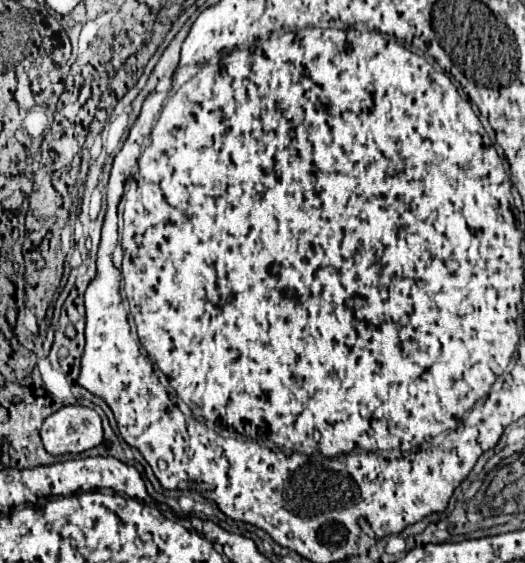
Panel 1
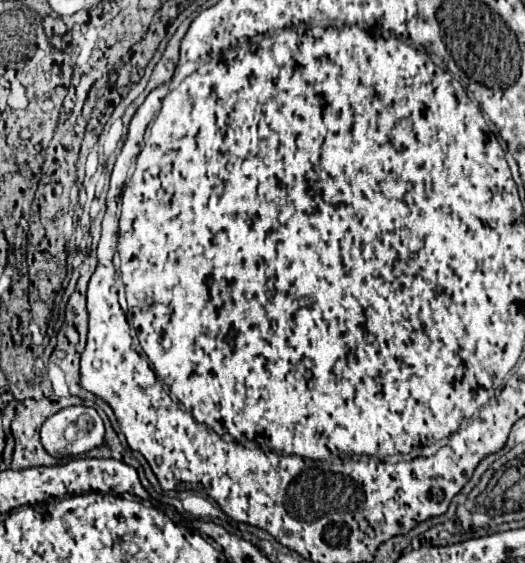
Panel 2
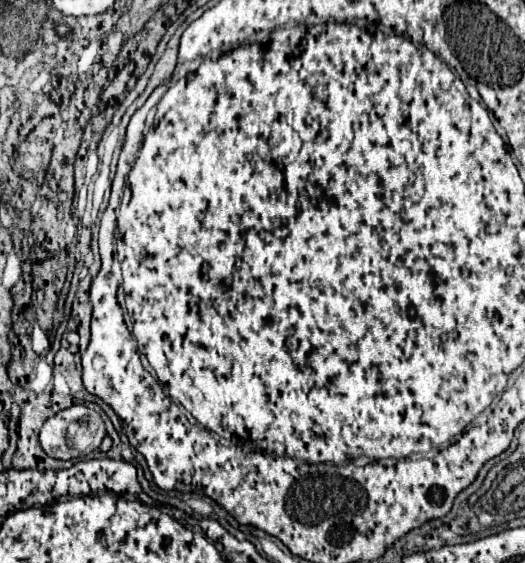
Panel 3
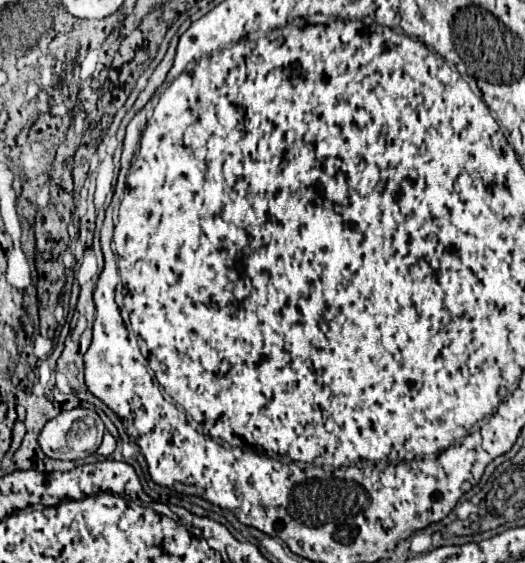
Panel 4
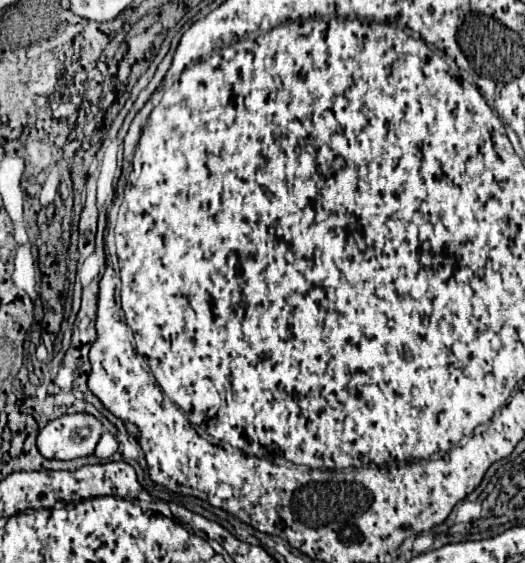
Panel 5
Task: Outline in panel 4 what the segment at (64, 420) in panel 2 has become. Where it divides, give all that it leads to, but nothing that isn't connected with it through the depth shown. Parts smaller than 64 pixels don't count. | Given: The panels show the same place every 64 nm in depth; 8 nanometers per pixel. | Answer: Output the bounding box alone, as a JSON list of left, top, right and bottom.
[38,408,104,460]

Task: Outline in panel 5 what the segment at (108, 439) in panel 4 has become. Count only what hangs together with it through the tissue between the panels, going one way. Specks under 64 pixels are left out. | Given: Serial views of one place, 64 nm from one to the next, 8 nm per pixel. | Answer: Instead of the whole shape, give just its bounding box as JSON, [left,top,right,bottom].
[94,432,118,458]

